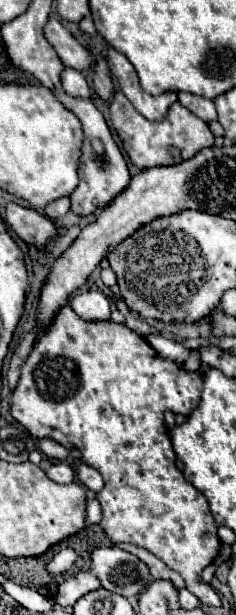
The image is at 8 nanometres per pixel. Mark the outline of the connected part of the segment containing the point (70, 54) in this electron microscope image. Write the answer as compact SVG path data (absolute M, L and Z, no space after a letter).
M51 18L43 32L65 66L75 70L89 70L93 66L91 52L83 44L79 44L79 40L59 20Z

